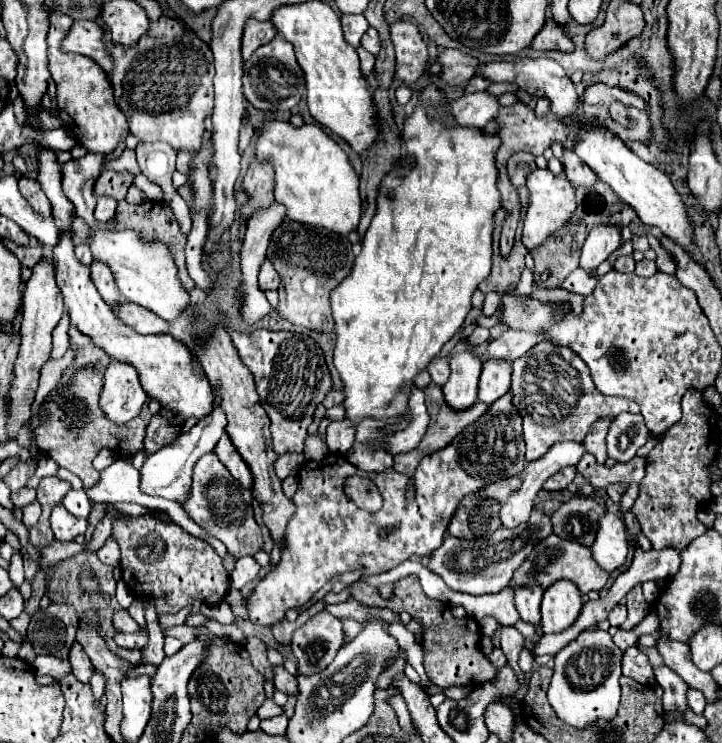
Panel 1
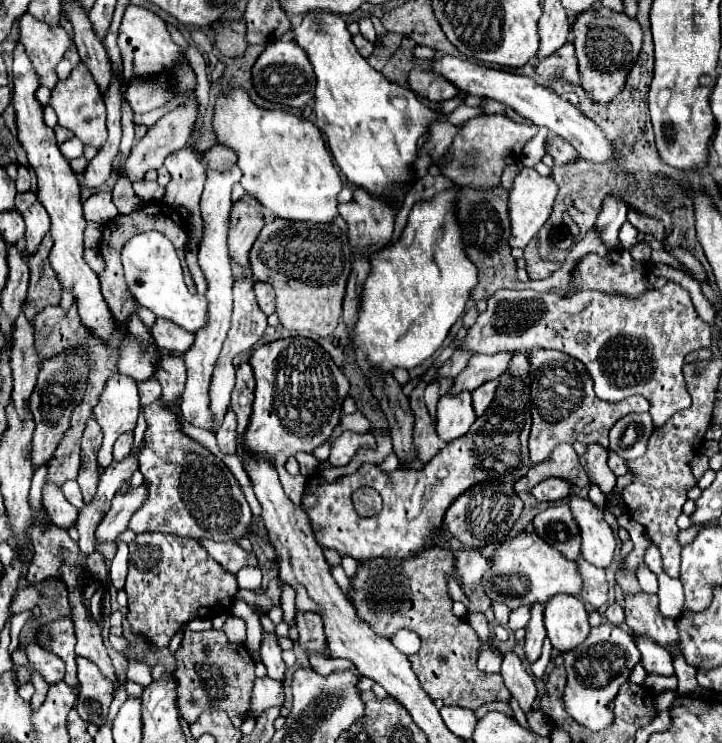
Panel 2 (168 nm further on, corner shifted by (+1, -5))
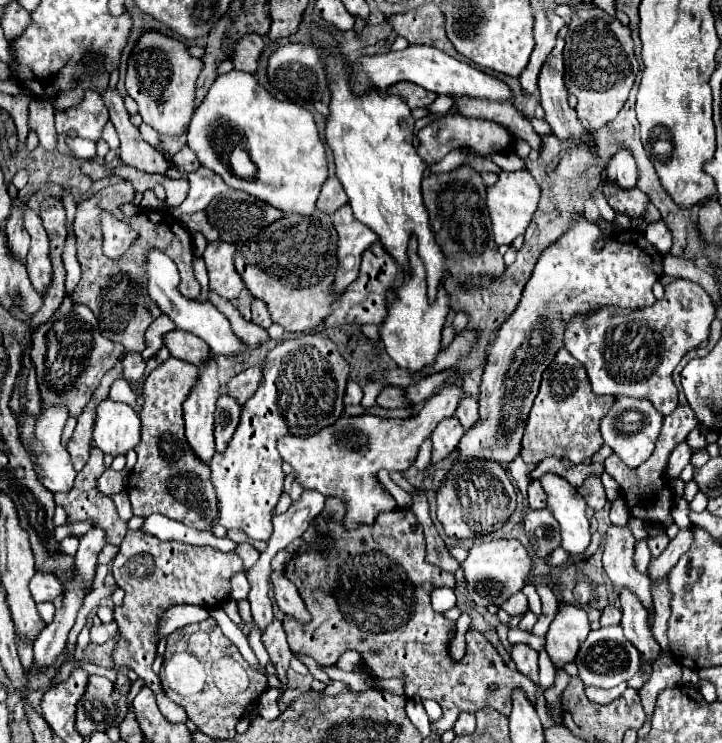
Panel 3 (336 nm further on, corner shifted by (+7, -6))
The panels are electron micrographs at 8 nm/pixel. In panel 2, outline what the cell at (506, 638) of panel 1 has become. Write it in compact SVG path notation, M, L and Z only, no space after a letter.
M506 651L504 653L504 661L502 661L502 677L504 677L504 683L508 687L508 691L512 693L512 697L518 701L520 709L530 715L534 709L532 709L532 703L538 695L536 691L536 685L534 685L534 679L532 675L524 669L520 657L514 653L514 651Z

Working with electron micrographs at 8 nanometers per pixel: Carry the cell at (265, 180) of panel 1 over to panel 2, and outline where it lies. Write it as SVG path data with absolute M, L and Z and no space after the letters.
M242 197L234 203L228 231L228 253L244 271L250 269L248 253L264 227L264 211L254 197Z

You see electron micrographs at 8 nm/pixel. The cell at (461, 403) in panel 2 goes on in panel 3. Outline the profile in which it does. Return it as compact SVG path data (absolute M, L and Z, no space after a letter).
M450 416L450 418L444 418L442 422L438 422L438 426L432 432L432 444L434 444L432 462L438 462L438 460L446 458L450 452L454 452L462 434L464 434L464 428L456 416Z

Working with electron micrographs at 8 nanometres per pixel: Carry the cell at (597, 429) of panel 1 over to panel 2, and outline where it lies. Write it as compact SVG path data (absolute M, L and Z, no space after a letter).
M588 445L588 453L580 459L580 463L588 473L590 485L600 487L604 495L608 495L616 485L616 477L608 469L606 459L608 459L608 449L604 449L602 445Z

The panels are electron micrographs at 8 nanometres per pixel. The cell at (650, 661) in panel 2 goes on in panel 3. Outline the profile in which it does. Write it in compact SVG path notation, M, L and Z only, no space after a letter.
M630 590L620 592L620 608L622 608L622 622L626 638L638 648L640 658L650 658L650 662L656 662L656 658L662 654L656 638L652 636L650 624L648 624L648 612L644 606L630 594Z

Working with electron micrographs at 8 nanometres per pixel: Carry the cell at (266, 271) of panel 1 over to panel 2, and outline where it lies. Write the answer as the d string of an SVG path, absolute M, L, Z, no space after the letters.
M256 281L254 283L254 293L256 293L256 301L260 305L260 309L264 309L266 315L274 313L274 303L276 303L276 297L272 293L272 287L268 283L262 283L262 281Z

